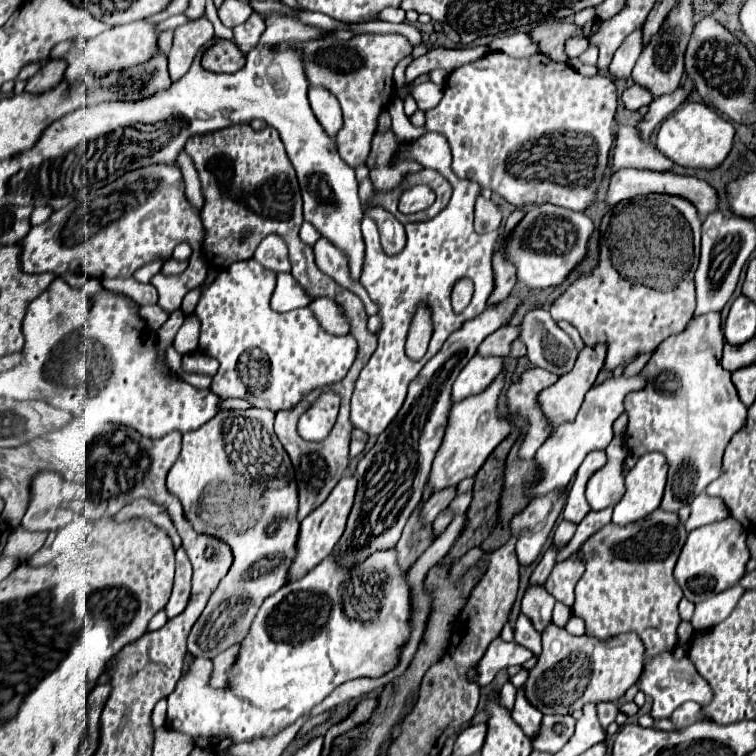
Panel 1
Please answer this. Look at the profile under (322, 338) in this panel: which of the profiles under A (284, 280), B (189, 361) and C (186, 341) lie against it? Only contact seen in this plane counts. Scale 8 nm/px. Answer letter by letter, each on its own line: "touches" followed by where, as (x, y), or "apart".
A: touches (275, 309)
B: touches (214, 359)
C: touches (199, 330)

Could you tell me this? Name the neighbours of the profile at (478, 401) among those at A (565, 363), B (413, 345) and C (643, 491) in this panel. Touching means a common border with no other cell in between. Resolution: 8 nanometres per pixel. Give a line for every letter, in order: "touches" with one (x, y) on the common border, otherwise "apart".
A: apart
B: apart
C: apart

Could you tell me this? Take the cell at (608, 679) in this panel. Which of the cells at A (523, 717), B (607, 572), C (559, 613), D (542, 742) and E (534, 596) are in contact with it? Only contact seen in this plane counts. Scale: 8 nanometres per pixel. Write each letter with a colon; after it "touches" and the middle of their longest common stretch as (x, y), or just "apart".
A: touches (531, 703)
B: touches (620, 634)
C: touches (557, 625)
D: touches (557, 714)
E: touches (546, 628)

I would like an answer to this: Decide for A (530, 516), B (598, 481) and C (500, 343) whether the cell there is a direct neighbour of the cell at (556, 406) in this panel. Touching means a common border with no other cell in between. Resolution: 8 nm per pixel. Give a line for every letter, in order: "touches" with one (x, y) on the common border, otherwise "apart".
A: apart
B: apart
C: apart

